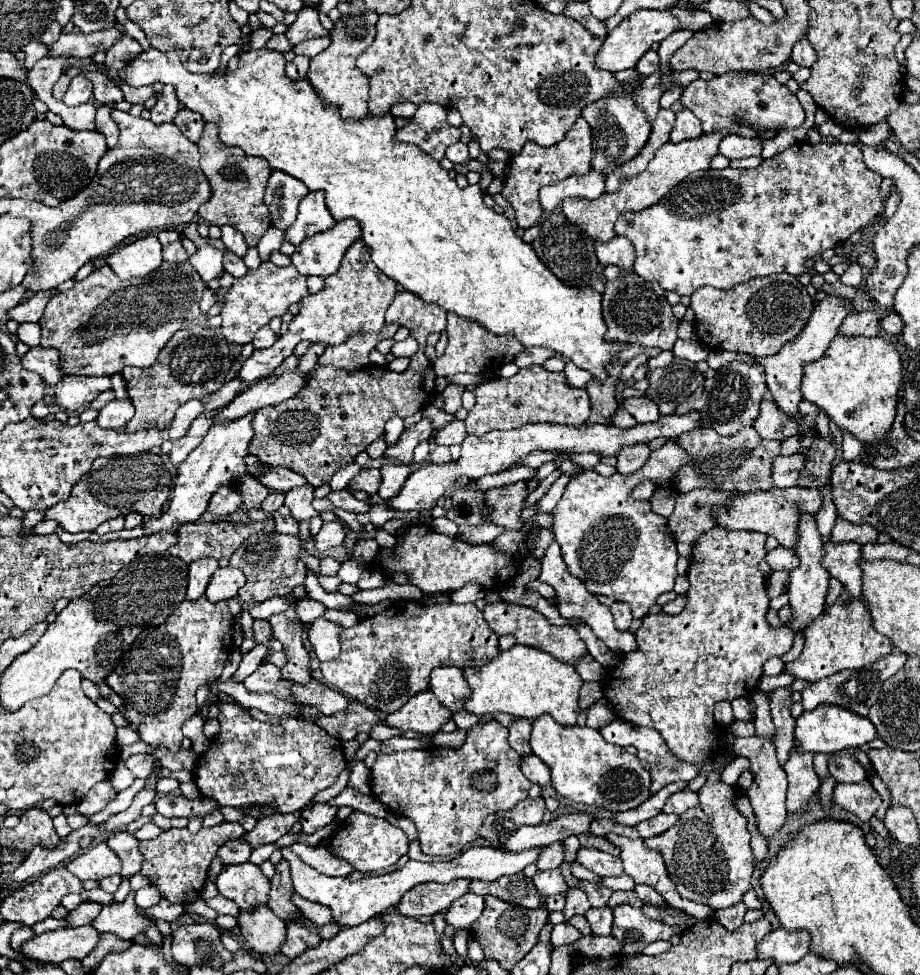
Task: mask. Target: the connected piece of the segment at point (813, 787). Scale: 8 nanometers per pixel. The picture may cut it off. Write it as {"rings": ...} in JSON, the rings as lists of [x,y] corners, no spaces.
{"rings":[[[796,745],[782,769],[788,775],[788,813],[796,813],[820,787],[820,779],[812,765],[814,753],[796,753]]]}

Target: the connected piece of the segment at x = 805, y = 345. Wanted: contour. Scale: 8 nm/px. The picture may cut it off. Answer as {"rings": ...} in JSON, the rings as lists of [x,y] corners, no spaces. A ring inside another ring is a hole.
{"rings":[[[826,297],[824,301],[816,303],[812,309],[812,317],[808,319],[808,325],[800,331],[800,335],[796,335],[792,341],[788,341],[788,345],[784,345],[780,349],[780,353],[774,353],[772,357],[764,357],[758,359],[758,363],[764,365],[766,371],[766,385],[776,401],[776,405],[788,413],[790,417],[794,417],[798,413],[798,403],[802,401],[802,393],[800,393],[800,383],[802,383],[802,375],[804,375],[804,363],[816,361],[824,355],[824,351],[828,349],[830,341],[838,335],[838,327],[842,325],[844,317],[848,313],[854,311],[854,303],[844,299],[844,297]]]}

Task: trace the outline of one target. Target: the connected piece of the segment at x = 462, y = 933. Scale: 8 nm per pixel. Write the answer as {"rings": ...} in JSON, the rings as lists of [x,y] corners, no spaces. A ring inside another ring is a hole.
{"rings":[[[460,929],[454,933],[454,947],[458,951],[458,955],[466,957],[466,943],[468,943],[468,937],[470,937],[470,931],[468,929]]]}

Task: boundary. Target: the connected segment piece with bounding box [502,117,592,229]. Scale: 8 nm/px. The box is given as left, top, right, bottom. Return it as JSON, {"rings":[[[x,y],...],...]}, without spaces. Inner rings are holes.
{"rings":[[[578,117],[574,127],[568,131],[566,139],[554,147],[540,147],[536,143],[526,143],[522,151],[510,159],[510,171],[506,175],[506,187],[502,191],[502,197],[514,207],[518,227],[528,229],[540,223],[542,219],[542,205],[538,199],[540,187],[566,179],[570,175],[588,173],[590,161],[592,161],[592,129],[582,117]]]}

